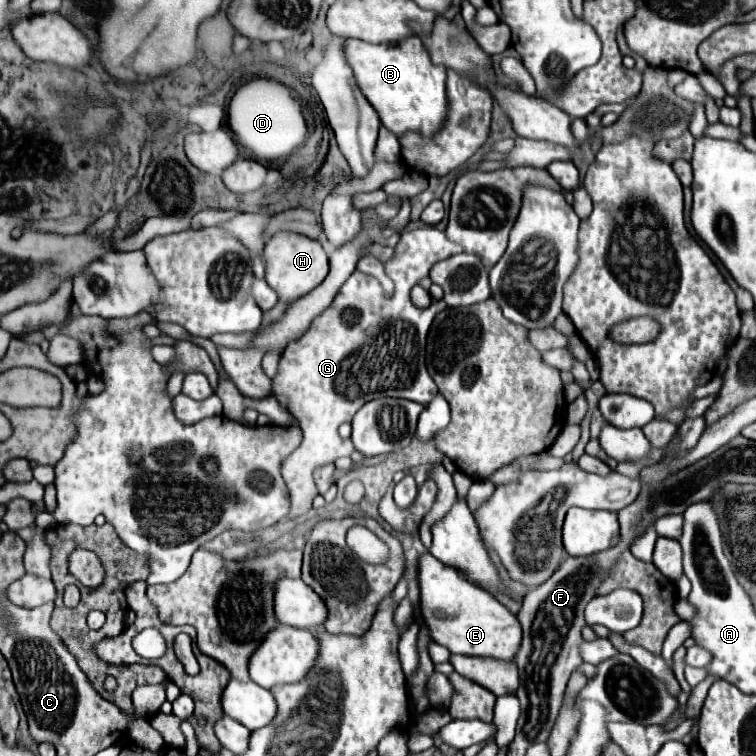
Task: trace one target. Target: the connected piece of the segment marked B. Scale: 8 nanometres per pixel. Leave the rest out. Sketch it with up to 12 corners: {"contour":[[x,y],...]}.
{"contour":[[420,38],[346,40],[382,126],[432,138],[448,118],[446,66]]}

